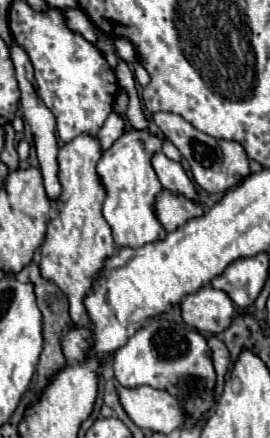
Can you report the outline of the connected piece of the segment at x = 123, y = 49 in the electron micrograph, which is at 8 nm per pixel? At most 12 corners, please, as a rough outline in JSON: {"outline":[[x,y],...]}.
{"outline":[[115,38],[115,48],[125,62],[135,60],[135,44]]}

